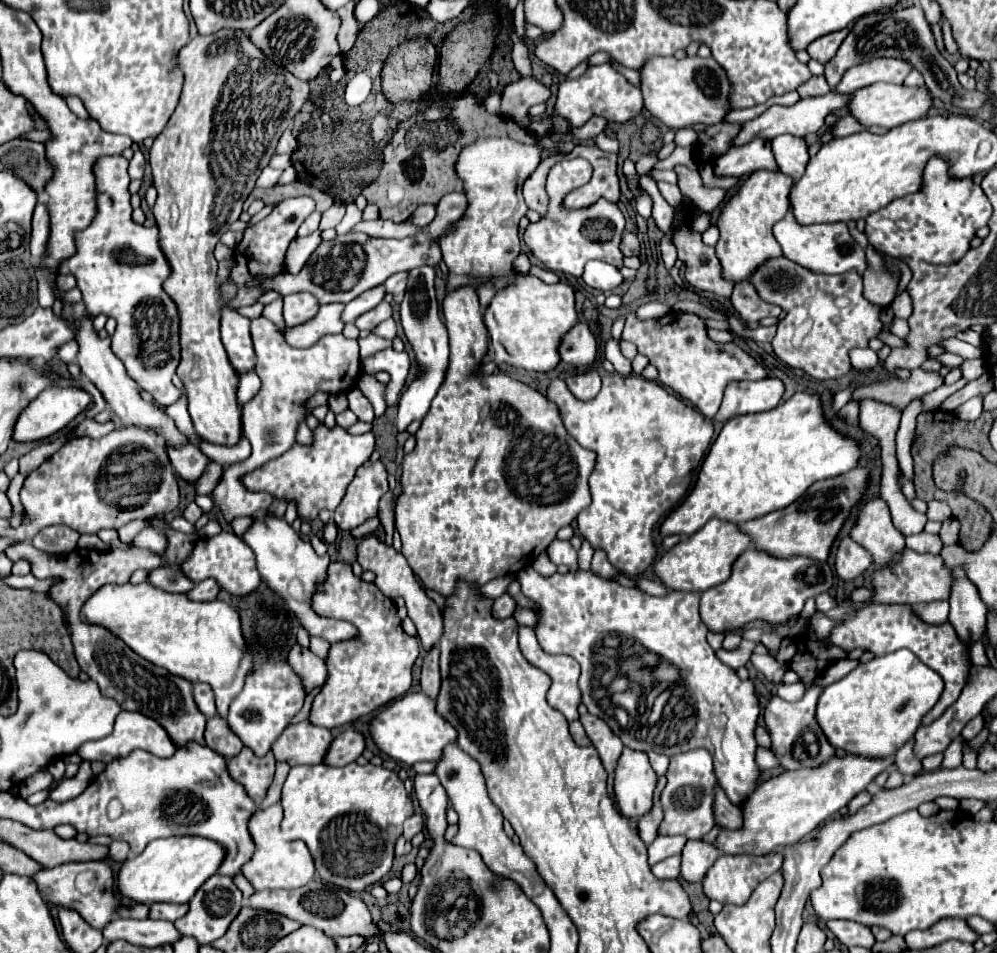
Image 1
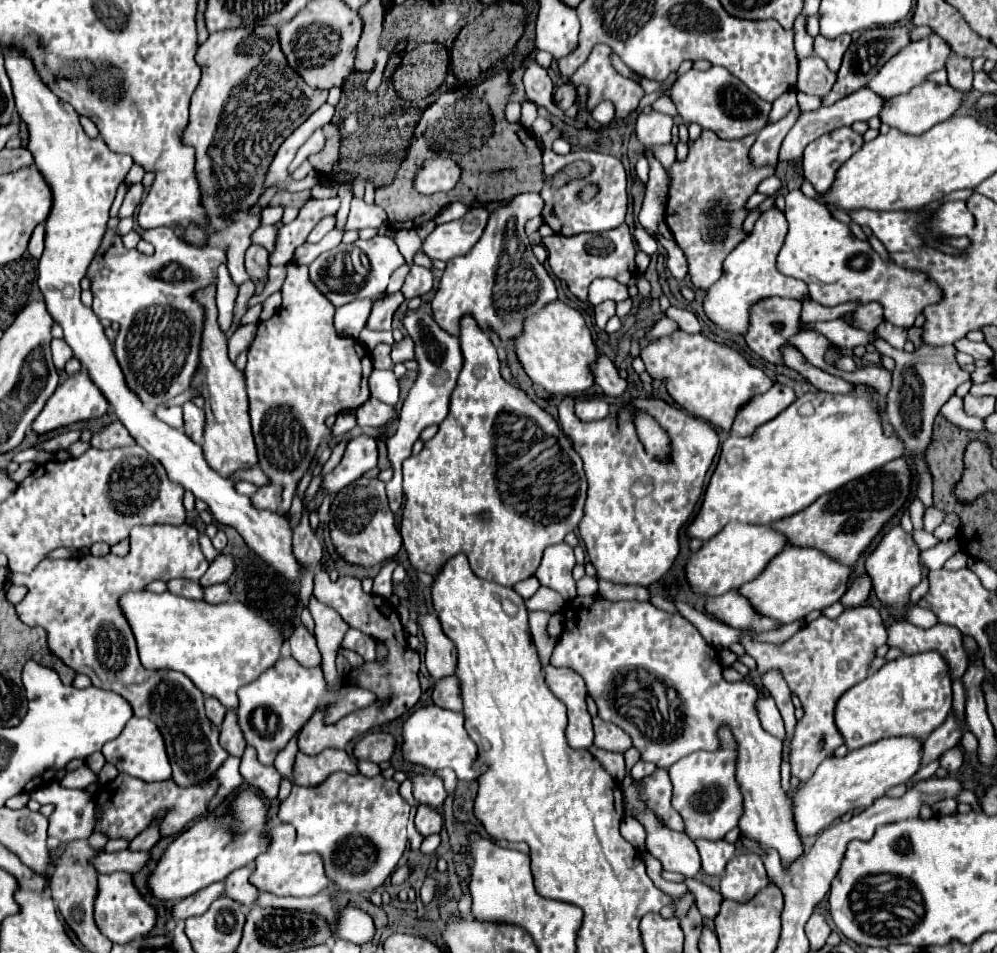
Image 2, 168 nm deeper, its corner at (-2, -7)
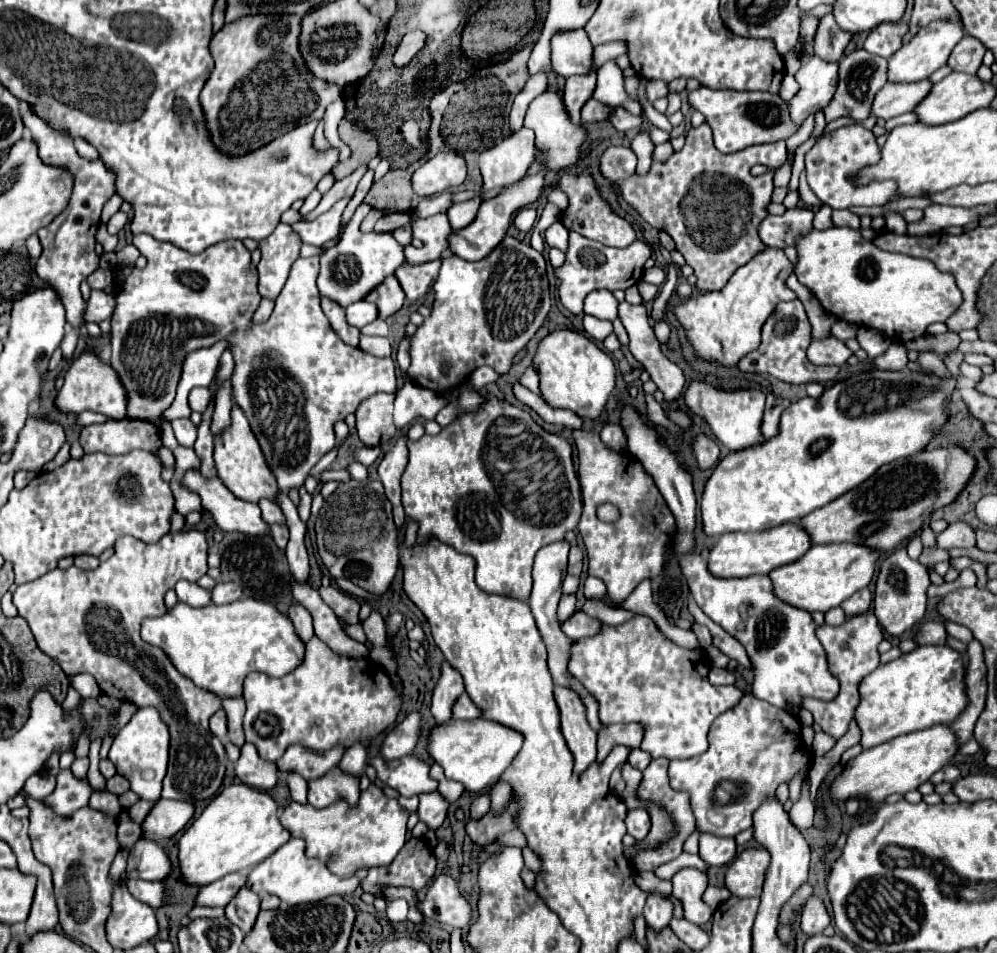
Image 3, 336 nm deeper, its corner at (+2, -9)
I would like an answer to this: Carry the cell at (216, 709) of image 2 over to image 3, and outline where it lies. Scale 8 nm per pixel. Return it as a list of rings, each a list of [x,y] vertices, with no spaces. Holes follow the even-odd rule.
[[[217,711],[213,717],[211,717],[211,731],[221,739],[225,741],[227,739],[227,719],[225,719],[225,711]]]

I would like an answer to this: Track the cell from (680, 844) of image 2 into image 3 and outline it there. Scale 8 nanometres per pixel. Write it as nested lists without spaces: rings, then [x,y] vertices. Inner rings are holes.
[[[689,867],[675,873],[671,883],[671,895],[677,897],[683,907],[683,919],[695,925],[705,925],[713,915],[713,909],[703,901],[703,891],[707,889],[707,875],[699,869]]]

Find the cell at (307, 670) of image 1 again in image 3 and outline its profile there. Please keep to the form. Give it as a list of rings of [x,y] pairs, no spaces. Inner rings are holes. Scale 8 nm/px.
[[[293,603],[289,607],[289,619],[293,621],[293,625],[295,625],[295,629],[303,641],[309,641],[313,637],[313,619],[303,605]]]

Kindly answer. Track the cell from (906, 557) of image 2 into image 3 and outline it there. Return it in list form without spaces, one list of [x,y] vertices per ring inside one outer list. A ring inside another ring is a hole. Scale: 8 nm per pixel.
[[[897,549],[895,553],[887,555],[881,563],[879,575],[877,575],[877,587],[875,587],[875,615],[879,623],[885,627],[891,635],[903,635],[909,631],[927,609],[927,587],[931,585],[927,569],[919,563],[909,559],[905,549]]]

